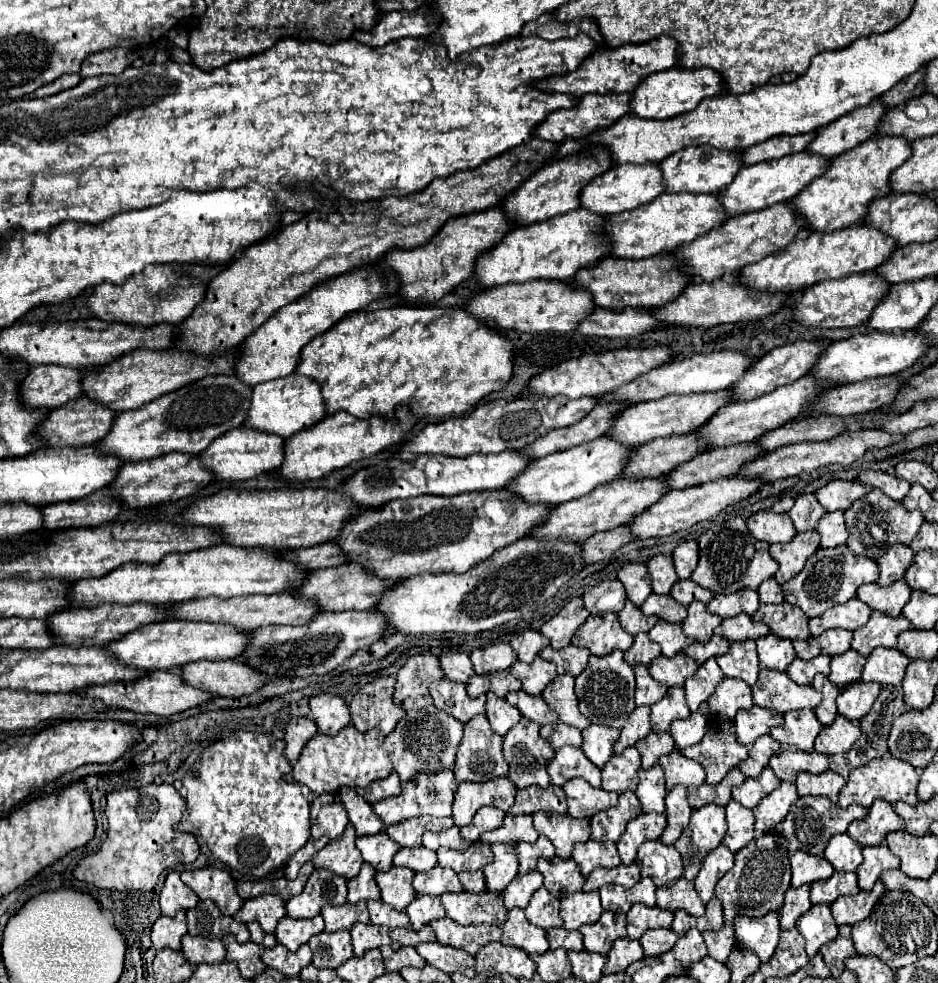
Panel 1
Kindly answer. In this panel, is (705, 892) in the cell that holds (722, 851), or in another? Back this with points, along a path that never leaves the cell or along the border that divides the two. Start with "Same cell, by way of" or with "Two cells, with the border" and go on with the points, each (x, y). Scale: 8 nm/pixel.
Same cell, by way of (705, 886)

